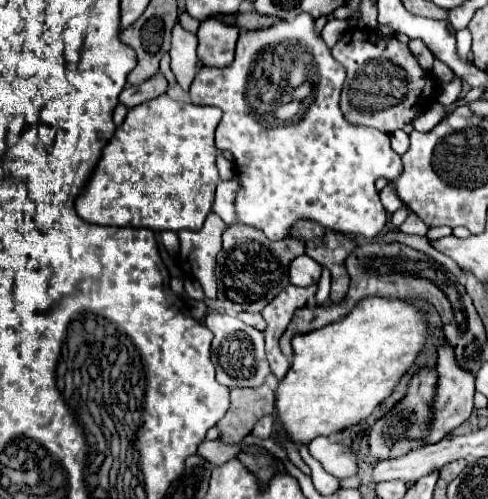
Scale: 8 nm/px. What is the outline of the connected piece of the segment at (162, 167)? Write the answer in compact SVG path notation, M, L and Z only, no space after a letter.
M167 94L131 108L75 202L79 218L97 226L199 230L213 208L219 182L213 142L219 120L219 108L181 104Z

